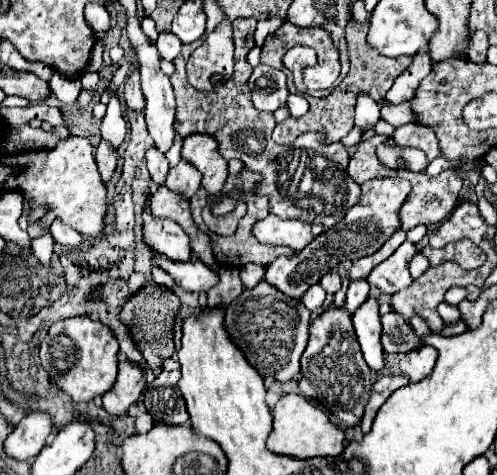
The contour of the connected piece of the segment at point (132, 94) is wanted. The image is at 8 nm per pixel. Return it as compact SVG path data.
M134 70L128 76L126 84L124 84L124 100L126 100L130 110L136 110L136 112L144 110L144 94L142 94L142 88L140 88L140 74L138 74L138 70Z

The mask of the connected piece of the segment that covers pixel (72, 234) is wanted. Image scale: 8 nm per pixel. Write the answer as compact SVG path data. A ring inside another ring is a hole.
M54 220L52 226L50 226L50 230L52 230L52 236L54 236L54 240L58 244L64 244L66 248L80 248L82 246L80 234L76 234L76 230L72 230L70 226L64 226L62 222Z

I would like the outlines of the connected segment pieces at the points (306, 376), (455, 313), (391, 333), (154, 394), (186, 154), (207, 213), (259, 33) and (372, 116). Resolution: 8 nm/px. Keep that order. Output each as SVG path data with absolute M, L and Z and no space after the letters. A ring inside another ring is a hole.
M344 308L324 310L310 322L310 340L302 354L302 378L298 382L304 396L314 396L344 428L360 426L364 408L370 398L372 372L360 354L360 346L354 336L352 316Z
M446 301L439 304L438 312L441 318L448 324L455 323L460 319L460 313L457 306L450 305Z
M396 312L382 316L382 346L386 354L406 354L420 344L410 324Z
M162 370L144 392L144 406L152 414L154 424L184 426L190 422L184 398L178 390L180 370Z
M186 136L182 144L182 158L202 174L202 188L208 194L222 192L228 178L228 162L218 154L218 144L212 136Z
M238 202L232 212L222 214L222 216L214 216L214 214L212 214L212 204L208 204L208 206L204 208L204 212L202 212L202 218L204 218L204 224L206 224L212 232L216 232L216 234L220 234L220 236L230 236L230 234L236 232L236 226L238 226L240 218L246 214L246 211L246 203L244 202L244 204L242 204L242 202Z
M282 18L260 20L260 22L258 22L258 28L256 28L256 46L258 46L258 48L262 48L262 44L264 44L266 36L274 34L274 30L276 30L276 28L280 28L282 24L284 24L284 20L282 20Z
M358 94L356 96L356 126L372 128L378 118L380 118L378 104L372 102L372 98L368 98L366 94Z

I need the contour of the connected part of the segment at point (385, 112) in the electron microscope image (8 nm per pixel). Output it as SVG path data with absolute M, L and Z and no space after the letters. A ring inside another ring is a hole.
M382 100L380 108L382 108L382 118L388 120L392 126L402 126L406 122L414 122L414 116L412 116L412 110L410 110L408 102L390 104L390 102Z

